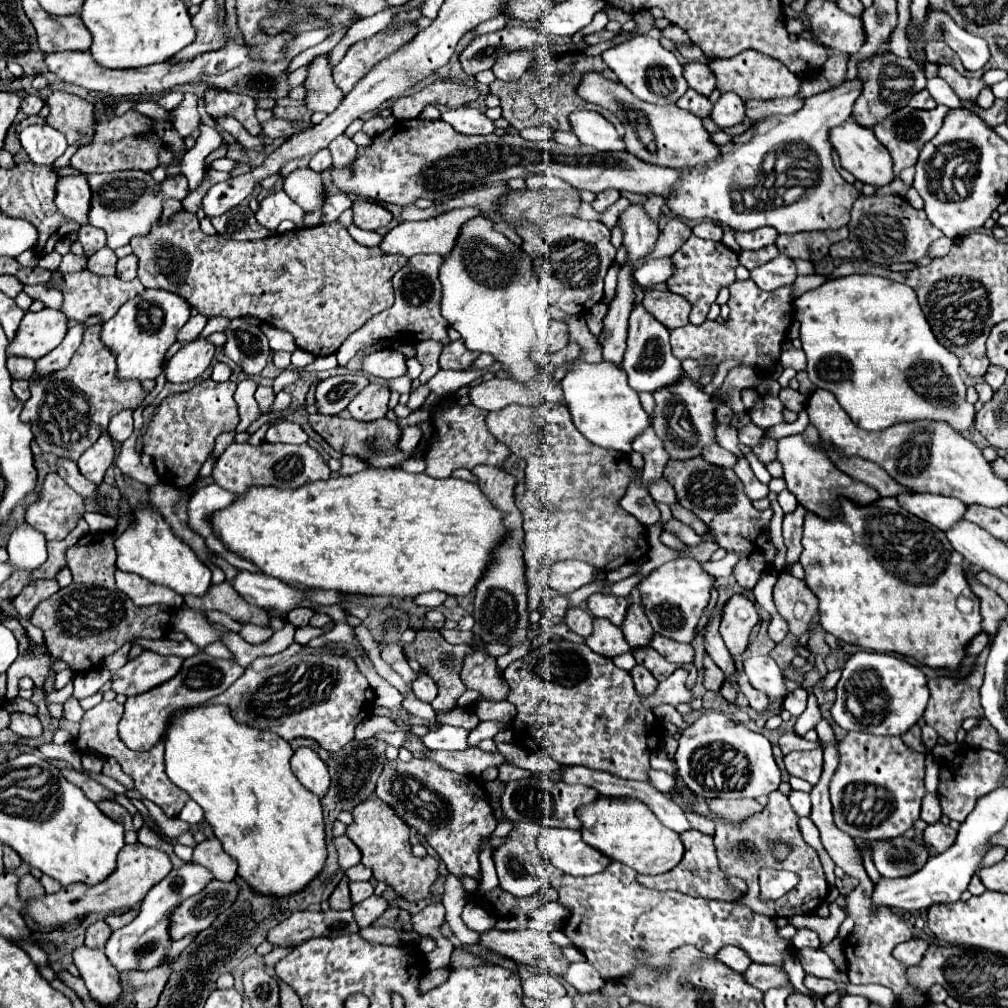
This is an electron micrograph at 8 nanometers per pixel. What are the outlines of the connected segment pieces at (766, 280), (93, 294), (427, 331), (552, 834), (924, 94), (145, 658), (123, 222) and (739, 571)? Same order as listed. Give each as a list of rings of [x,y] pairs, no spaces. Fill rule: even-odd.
[[[779,255],[779,257],[771,259],[767,265],[763,263],[751,271],[751,279],[763,291],[773,291],[777,287],[789,285],[795,281],[795,277],[797,277],[795,263],[793,263],[793,259],[789,259],[785,255]]]
[[[89,269],[85,271],[79,271],[79,273],[67,273],[65,275],[65,287],[63,287],[63,307],[61,311],[69,317],[69,319],[75,319],[77,323],[85,323],[89,317],[97,315],[101,317],[103,321],[111,319],[119,307],[123,303],[127,303],[127,299],[133,299],[135,295],[141,295],[143,293],[143,285],[139,279],[133,279],[133,281],[123,281],[119,277],[99,277],[95,273],[91,273]]]
[[[415,255],[409,257],[407,265],[399,269],[393,277],[393,289],[395,289],[395,303],[391,309],[381,311],[379,315],[373,315],[361,329],[357,329],[353,335],[345,339],[345,343],[337,351],[339,365],[347,365],[347,361],[359,351],[359,347],[375,341],[375,339],[393,339],[401,343],[419,343],[425,339],[437,339],[443,345],[449,343],[447,339],[447,327],[449,323],[439,313],[439,301],[441,301],[441,283],[437,277],[439,265],[443,263],[443,257],[439,255]]]
[[[545,827],[539,837],[537,837],[537,847],[541,851],[541,855],[553,863],[557,869],[575,875],[575,877],[585,877],[585,875],[595,875],[599,871],[603,871],[609,863],[609,857],[605,857],[603,853],[595,851],[593,847],[589,847],[583,839],[579,831],[571,831],[571,829],[561,829],[561,827]]]
[[[923,89],[923,91],[915,93],[915,95],[911,97],[909,105],[911,105],[911,107],[915,107],[915,109],[933,109],[933,107],[937,107],[935,99],[929,95],[929,91],[927,91],[927,89]]]
[[[145,651],[139,657],[127,661],[127,665],[113,675],[111,689],[127,697],[147,693],[149,689],[173,679],[181,669],[181,663],[181,657]]]
[[[131,169],[103,175],[95,173],[87,179],[93,191],[89,223],[107,233],[107,247],[111,249],[127,245],[137,235],[149,235],[153,223],[157,223],[163,213],[163,203],[167,199],[185,199],[189,193],[189,183],[185,175],[165,177],[161,183],[155,183],[151,173]]]
[[[703,457],[685,463],[669,461],[663,477],[673,485],[681,507],[697,513],[697,517],[707,523],[709,535],[715,533],[721,547],[727,551],[737,551],[741,555],[739,563],[733,569],[733,575],[743,589],[753,589],[759,575],[771,567],[775,555],[775,547],[769,535],[769,521],[773,511],[757,511],[751,505],[751,499],[745,495],[741,479],[731,469],[715,467]]]

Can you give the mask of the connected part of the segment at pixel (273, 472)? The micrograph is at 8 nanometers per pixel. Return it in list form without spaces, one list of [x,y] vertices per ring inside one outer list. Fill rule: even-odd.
[[[231,443],[221,457],[215,461],[211,477],[215,483],[231,493],[243,493],[251,485],[273,485],[279,489],[295,489],[311,481],[329,479],[331,469],[323,461],[321,453],[307,443],[289,445],[289,443],[267,443],[251,445],[251,443]]]

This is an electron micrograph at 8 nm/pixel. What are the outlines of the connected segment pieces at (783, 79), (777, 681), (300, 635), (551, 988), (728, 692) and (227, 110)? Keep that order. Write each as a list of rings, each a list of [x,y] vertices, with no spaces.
[[[747,49],[731,59],[713,59],[709,63],[711,71],[717,77],[717,87],[721,89],[721,93],[725,91],[733,91],[737,93],[743,101],[747,99],[775,99],[775,97],[793,97],[799,91],[801,81],[795,77],[795,73],[791,73],[783,63],[779,63],[777,59],[769,59],[767,55],[755,51],[755,49]]]
[[[771,655],[749,657],[749,659],[745,659],[743,665],[745,665],[745,673],[747,673],[751,685],[755,689],[763,691],[771,703],[781,703],[787,697],[789,691],[785,685],[785,677]]]
[[[311,626],[298,627],[295,632],[294,640],[300,644],[307,644],[311,639],[326,634],[330,630],[322,630]]]
[[[547,973],[525,977],[523,979],[523,993],[529,995],[529,997],[535,997],[535,999],[541,999],[545,1003],[567,995],[561,979],[553,977],[553,975],[547,975]]]
[[[725,677],[723,687],[719,689],[719,693],[721,693],[721,697],[727,699],[729,703],[737,703],[737,685],[735,685],[729,677]]]
[[[205,91],[207,111],[213,117],[231,115],[235,117],[251,135],[261,133],[261,123],[255,117],[255,101],[247,95],[231,95],[231,91]]]

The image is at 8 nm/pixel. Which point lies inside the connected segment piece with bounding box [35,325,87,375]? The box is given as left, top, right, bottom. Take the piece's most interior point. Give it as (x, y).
(60, 356)

